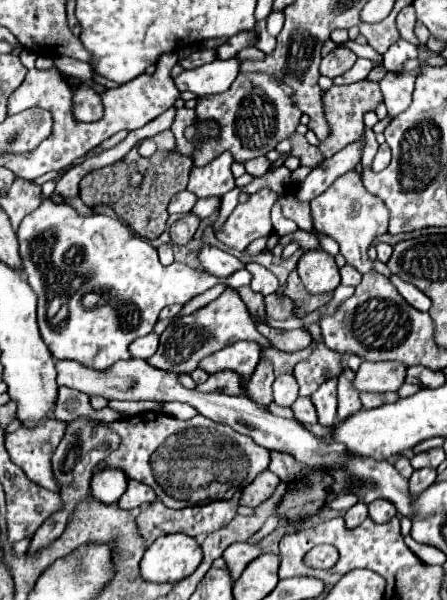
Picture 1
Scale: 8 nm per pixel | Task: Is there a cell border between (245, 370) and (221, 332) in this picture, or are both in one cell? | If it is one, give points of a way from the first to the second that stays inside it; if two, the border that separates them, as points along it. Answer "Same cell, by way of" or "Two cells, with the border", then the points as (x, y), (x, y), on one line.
Two cells, with the border (198, 367), (203, 358), (235, 342), (253, 341), (260, 344), (260, 347)

